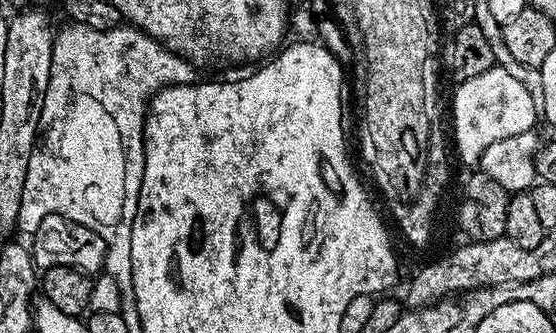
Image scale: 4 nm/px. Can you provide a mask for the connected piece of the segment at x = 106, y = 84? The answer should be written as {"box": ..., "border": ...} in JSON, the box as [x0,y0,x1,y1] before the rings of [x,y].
{"box":[16,22,194,311],"border":[[[73,22],[67,26],[61,31],[59,28],[52,40],[50,85],[40,114],[42,138],[30,153],[16,227],[32,233],[42,217],[61,215],[77,227],[85,227],[102,237],[106,248],[104,271],[118,281],[118,289],[124,294],[119,311],[132,311],[136,298],[132,292],[130,241],[144,172],[144,116],[150,102],[148,87],[159,89],[177,82],[177,79],[181,83],[193,82],[194,67],[187,61],[181,62],[180,75],[176,75],[177,56],[138,27],[121,25],[103,31]]]}

